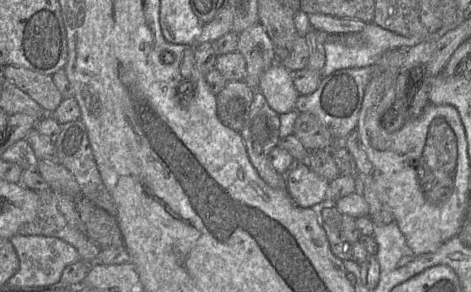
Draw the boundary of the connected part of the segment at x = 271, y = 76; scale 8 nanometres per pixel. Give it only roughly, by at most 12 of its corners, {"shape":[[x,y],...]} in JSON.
{"shape":[[274,62],[258,90],[279,115],[295,110],[300,96],[291,72]]}

